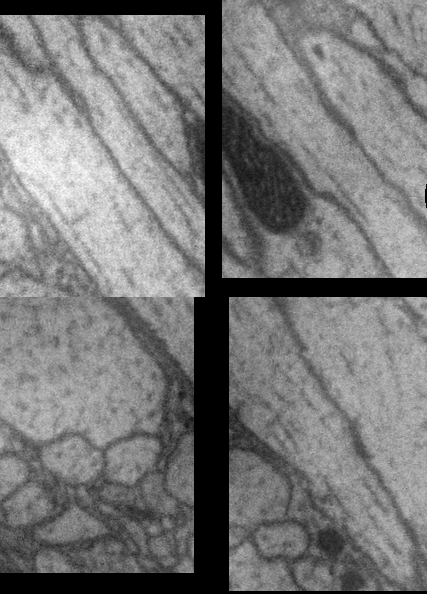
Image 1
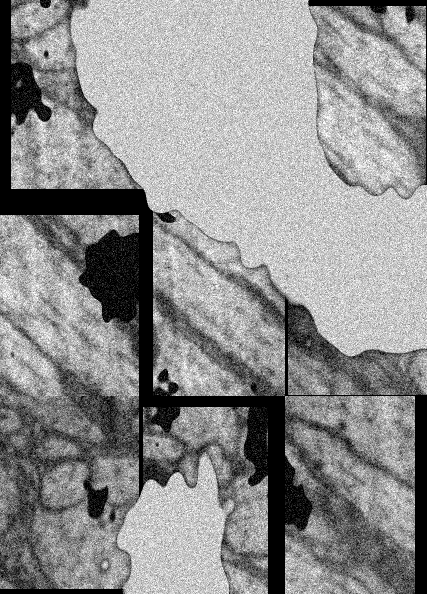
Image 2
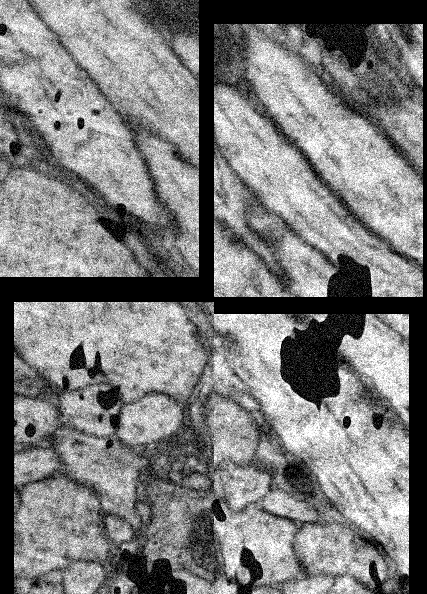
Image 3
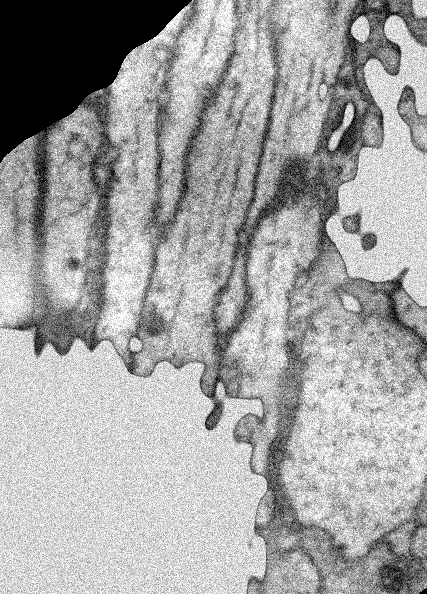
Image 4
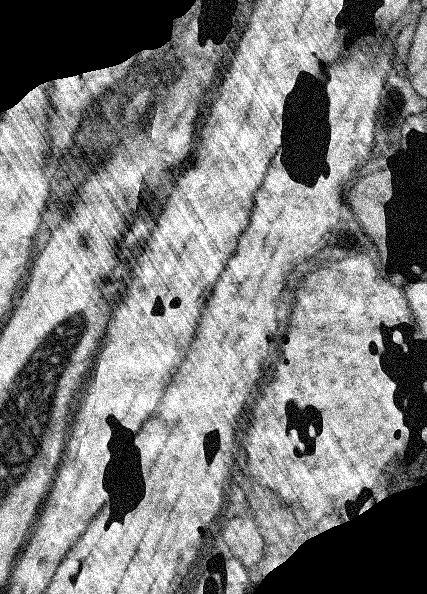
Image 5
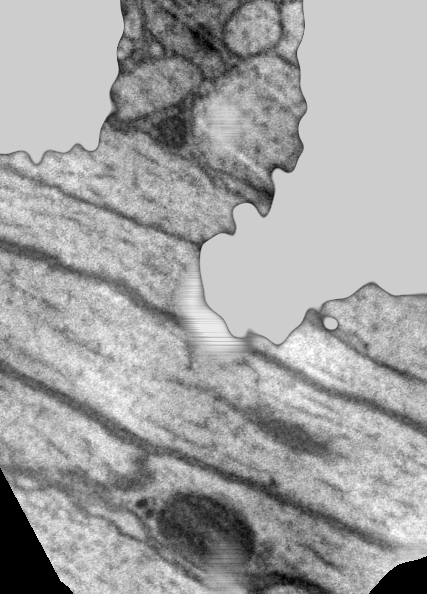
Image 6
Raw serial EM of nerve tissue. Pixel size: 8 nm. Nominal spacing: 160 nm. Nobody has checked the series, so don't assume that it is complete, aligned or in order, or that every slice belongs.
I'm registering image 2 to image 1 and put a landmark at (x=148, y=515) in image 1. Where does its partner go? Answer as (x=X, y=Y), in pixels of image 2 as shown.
(x=15, y=447)

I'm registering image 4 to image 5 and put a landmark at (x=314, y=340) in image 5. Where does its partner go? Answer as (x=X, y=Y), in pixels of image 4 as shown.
(x=335, y=375)

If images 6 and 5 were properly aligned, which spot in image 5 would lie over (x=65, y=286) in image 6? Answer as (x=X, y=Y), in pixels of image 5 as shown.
(x=200, y=132)

